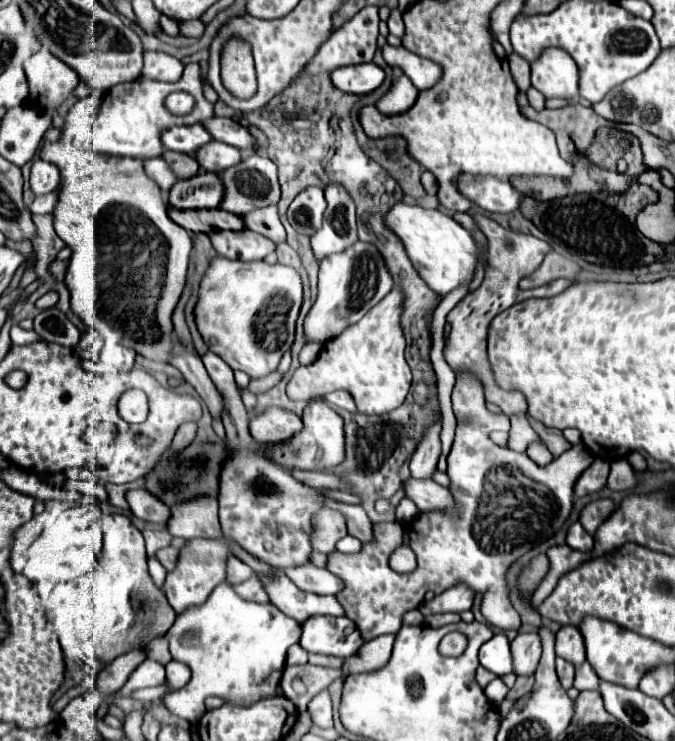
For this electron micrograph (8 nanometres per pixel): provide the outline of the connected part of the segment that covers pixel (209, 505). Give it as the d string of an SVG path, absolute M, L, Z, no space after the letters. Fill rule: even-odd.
M198 496L188 502L170 506L168 530L184 540L222 538L218 522L218 500L214 496Z

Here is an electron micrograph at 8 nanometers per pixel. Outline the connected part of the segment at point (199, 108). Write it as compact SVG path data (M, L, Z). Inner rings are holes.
M186 64L184 74L178 82L160 82L152 80L146 76L140 76L132 82L118 84L110 88L100 104L100 110L96 114L94 126L88 132L84 146L88 150L100 152L100 154L110 154L110 156L134 156L134 158L156 158L162 154L162 142L158 142L158 134L162 134L164 128L170 126L180 126L180 124L198 124L206 118L212 118L214 110L212 104L204 98L202 94L202 76L200 76L200 66L198 64ZM170 92L188 92L194 96L196 104L190 114L186 116L176 116L170 114L168 108L164 106L164 98Z

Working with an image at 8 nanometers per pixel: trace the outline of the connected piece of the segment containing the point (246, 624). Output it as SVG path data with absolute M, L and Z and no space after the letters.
M222 582L220 586L214 588L210 598L202 606L188 608L184 614L180 614L168 632L170 654L174 660L190 666L192 680L182 690L168 694L164 698L164 706L172 714L188 722L198 722L198 718L202 718L202 714L206 712L204 700L208 696L218 696L224 702L234 706L252 706L264 698L278 696L278 686L280 686L280 678L286 662L286 650L298 642L300 632L302 632L300 624L294 618L286 616L282 610L278 610L269 598L266 604L246 602L234 592L230 584Z

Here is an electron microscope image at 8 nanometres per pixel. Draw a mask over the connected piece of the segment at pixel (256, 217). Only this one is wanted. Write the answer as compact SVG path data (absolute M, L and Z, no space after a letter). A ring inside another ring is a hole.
M270 204L264 208L254 208L252 212L242 214L242 222L244 222L246 230L258 232L276 244L286 240L286 232L284 232L284 226L278 218L278 206L276 204Z

